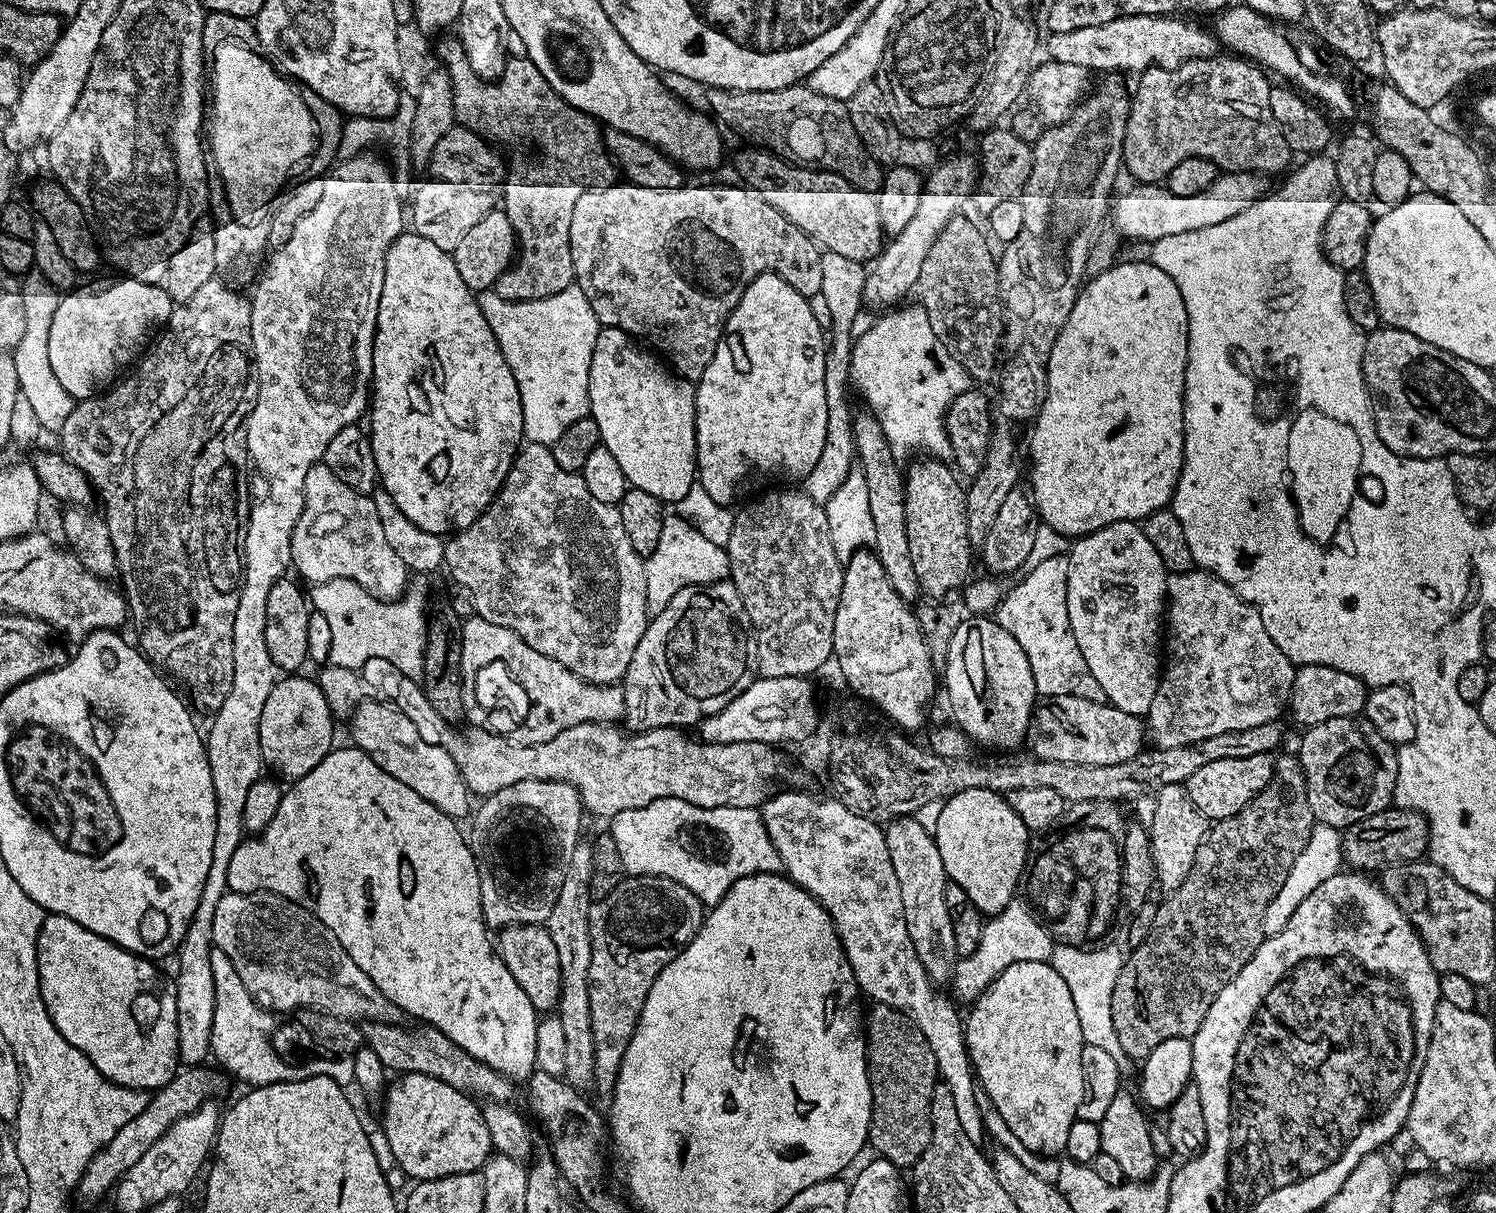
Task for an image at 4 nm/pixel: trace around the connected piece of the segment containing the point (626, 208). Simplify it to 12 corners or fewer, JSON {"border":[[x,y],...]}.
{"border":[[589,188],[575,287],[699,382],[754,277],[822,249],[753,188]]}

